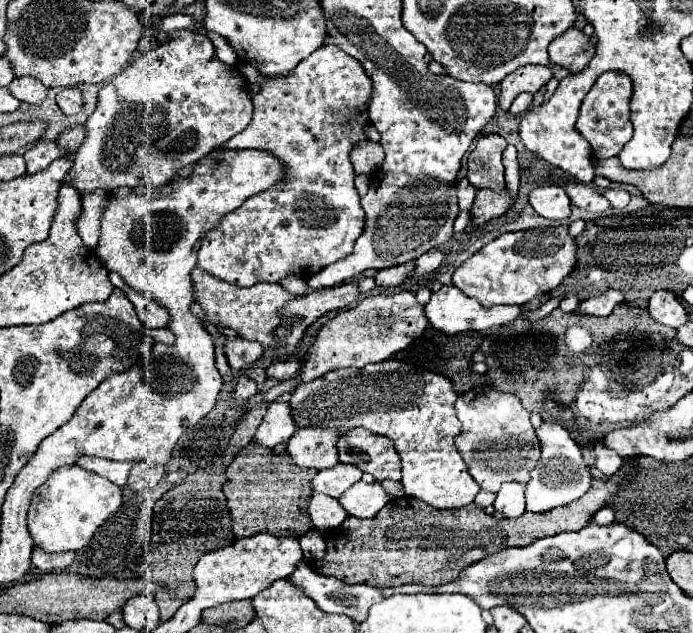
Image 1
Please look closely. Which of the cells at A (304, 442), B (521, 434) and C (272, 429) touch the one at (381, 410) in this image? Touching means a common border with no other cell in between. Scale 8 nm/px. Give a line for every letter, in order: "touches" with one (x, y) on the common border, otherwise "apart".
A: touches (320, 428)
B: touches (457, 448)
C: touches (291, 414)

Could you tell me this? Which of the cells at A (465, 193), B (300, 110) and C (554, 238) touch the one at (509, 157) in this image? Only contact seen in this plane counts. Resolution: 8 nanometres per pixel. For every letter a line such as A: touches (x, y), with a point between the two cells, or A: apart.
A: apart
B: apart
C: apart

